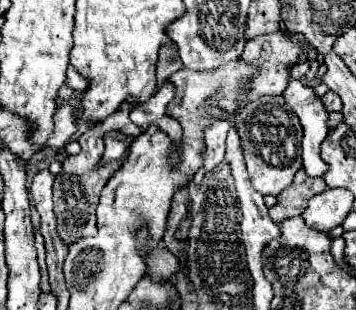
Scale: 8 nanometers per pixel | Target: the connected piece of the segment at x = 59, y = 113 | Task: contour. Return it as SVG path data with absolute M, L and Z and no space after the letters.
M66 102L58 104L58 110L54 114L54 134L50 136L46 146L62 148L68 142L68 138L76 132L76 124L74 124L76 116L74 114L76 114L76 110L70 104L66 104Z

